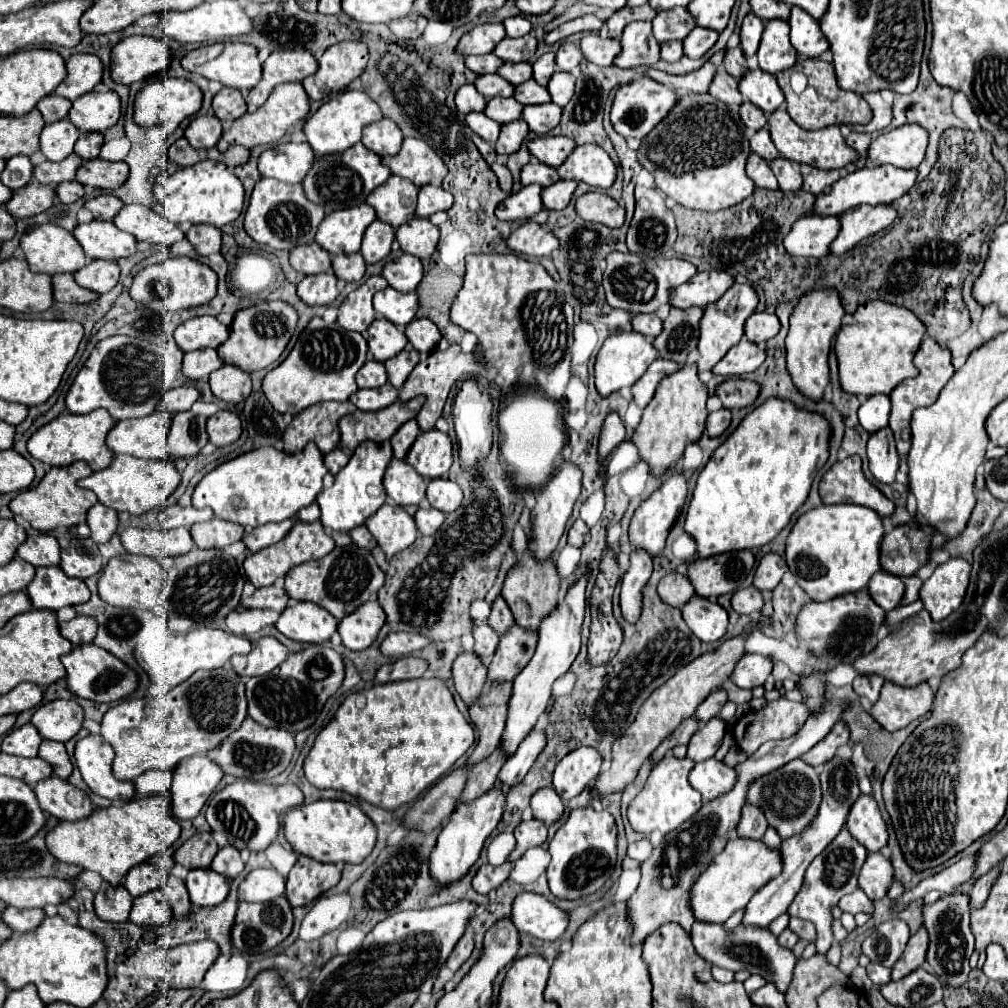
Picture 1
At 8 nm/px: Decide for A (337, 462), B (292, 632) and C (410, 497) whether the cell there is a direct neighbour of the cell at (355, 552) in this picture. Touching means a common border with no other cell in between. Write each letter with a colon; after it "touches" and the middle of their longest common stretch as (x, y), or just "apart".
A: apart
B: touches (320, 606)
C: apart

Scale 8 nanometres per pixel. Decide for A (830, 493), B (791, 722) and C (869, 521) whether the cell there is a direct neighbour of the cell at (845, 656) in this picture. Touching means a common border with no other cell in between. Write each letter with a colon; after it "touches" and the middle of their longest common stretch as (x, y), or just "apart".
A: apart
B: apart
C: touches (838, 596)

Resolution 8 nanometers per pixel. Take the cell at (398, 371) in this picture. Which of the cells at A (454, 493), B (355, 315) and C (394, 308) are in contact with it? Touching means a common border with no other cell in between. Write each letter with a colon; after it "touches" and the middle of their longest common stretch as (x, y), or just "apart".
A: apart
B: apart
C: apart

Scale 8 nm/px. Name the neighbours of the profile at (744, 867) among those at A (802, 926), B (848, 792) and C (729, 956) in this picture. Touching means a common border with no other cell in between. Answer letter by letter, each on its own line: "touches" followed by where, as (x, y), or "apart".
A: apart
B: touches (767, 881)
C: touches (709, 923)

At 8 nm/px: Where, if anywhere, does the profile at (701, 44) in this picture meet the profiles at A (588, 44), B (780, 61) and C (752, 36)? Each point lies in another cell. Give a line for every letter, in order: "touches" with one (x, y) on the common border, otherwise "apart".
A: apart
B: apart
C: apart

